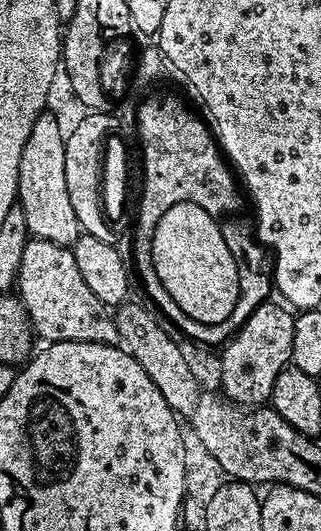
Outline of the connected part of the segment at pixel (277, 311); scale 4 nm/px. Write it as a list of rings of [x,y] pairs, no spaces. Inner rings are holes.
[[[273,304],[259,306],[247,319],[247,323],[243,323],[224,346],[220,388],[224,396],[239,405],[264,406],[270,400],[275,379],[290,364],[291,343],[295,335],[294,314],[284,304],[281,304],[282,306]]]

